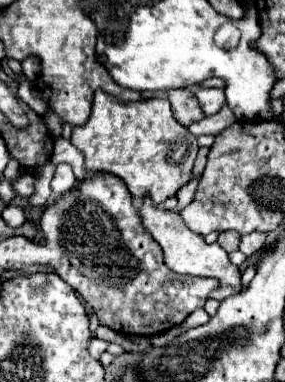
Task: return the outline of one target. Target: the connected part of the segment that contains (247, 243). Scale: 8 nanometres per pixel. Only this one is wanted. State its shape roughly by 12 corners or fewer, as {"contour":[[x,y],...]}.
{"contour":[[266,233],[242,235],[240,251],[250,257],[264,249]]}

